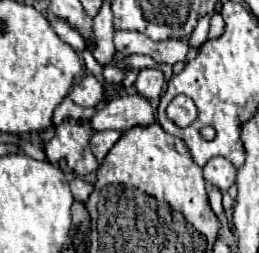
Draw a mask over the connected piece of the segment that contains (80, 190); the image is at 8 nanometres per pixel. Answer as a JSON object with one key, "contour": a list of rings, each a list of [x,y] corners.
{"contour":[[[74,177],[74,179],[70,181],[70,189],[72,189],[72,195],[74,195],[78,201],[84,201],[84,199],[88,199],[90,193],[94,191],[94,185],[88,183],[88,181],[84,181],[84,179],[80,179],[80,177]]]}

